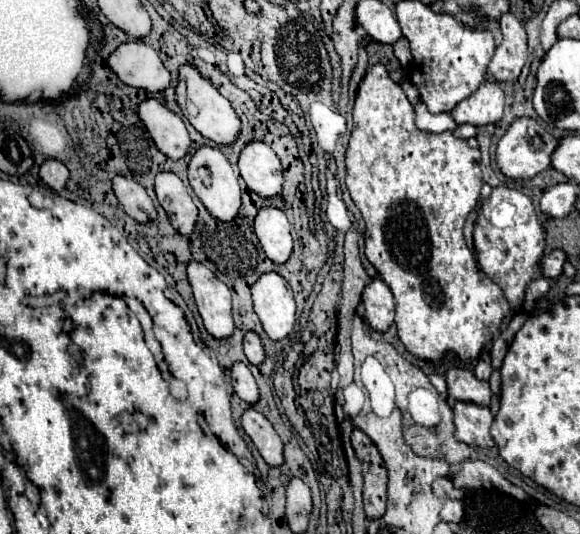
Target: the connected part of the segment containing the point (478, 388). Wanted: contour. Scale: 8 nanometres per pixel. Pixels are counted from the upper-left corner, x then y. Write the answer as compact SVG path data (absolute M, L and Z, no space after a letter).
M451 368L447 372L447 388L449 388L449 398L451 400L489 406L489 400L491 400L489 382L477 380L473 376L473 372L469 372L469 370Z

